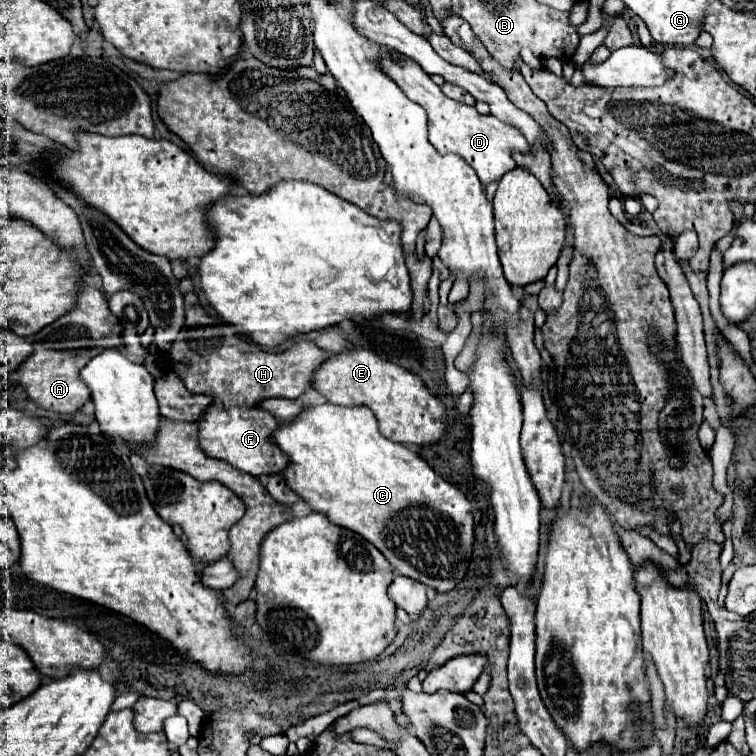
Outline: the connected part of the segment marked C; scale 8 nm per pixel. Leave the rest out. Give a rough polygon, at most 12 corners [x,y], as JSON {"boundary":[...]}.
{"boundary":[[368,407],[274,433],[288,487],[438,593],[472,561],[466,495]]}

